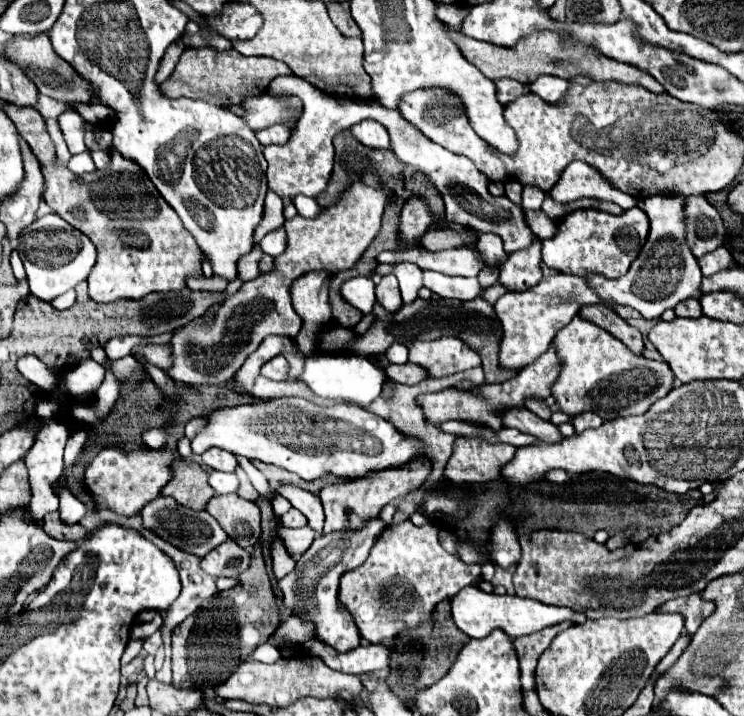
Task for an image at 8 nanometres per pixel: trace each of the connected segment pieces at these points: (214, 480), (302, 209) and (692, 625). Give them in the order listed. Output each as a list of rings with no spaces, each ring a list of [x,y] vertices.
[[[212,471],[210,473],[210,487],[216,493],[236,493],[238,489],[238,479],[234,473],[222,473],[222,471]]]
[[[300,195],[300,199],[294,199],[294,205],[296,205],[298,213],[306,219],[316,219],[318,215],[324,213],[324,207],[320,207],[316,203],[316,199],[308,199],[308,197],[302,197],[302,195]]]
[[[700,593],[696,595],[688,595],[688,597],[678,597],[672,599],[668,603],[664,603],[660,607],[660,611],[668,611],[668,613],[682,613],[686,617],[686,633],[694,635],[696,629],[702,625],[702,621],[712,615],[716,609],[714,601],[706,601],[700,597]]]

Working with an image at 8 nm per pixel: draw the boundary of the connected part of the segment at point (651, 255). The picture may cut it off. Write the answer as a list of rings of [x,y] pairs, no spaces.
[[[652,197],[640,201],[640,209],[650,219],[650,235],[628,273],[618,279],[606,279],[604,275],[594,273],[586,277],[586,283],[596,291],[602,303],[610,307],[630,305],[640,311],[644,319],[654,319],[660,317],[666,309],[674,309],[680,301],[686,301],[690,297],[700,299],[702,273],[696,263],[696,257],[692,255],[684,239],[682,207],[684,197]]]

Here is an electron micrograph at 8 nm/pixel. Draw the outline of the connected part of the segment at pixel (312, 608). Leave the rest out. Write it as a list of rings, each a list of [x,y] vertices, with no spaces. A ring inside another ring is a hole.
[[[374,517],[372,521],[368,521],[368,525],[360,533],[358,531],[344,531],[344,533],[322,535],[322,537],[314,539],[310,549],[304,551],[302,557],[296,561],[294,571],[286,575],[286,577],[300,577],[300,593],[296,591],[294,593],[296,601],[290,603],[292,611],[296,615],[308,617],[316,627],[314,639],[330,645],[338,653],[348,653],[348,651],[356,649],[362,641],[360,631],[358,631],[352,615],[348,613],[348,609],[338,599],[340,577],[346,571],[352,571],[364,563],[364,559],[368,557],[372,545],[376,543],[376,539],[380,537],[380,531],[384,527],[386,525],[380,521],[380,517]]]

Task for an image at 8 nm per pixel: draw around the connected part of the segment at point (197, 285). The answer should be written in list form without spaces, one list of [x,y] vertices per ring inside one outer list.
[[[192,277],[188,279],[188,287],[194,291],[218,291],[222,293],[226,289],[228,283],[224,283],[224,279],[216,279],[214,277]]]

